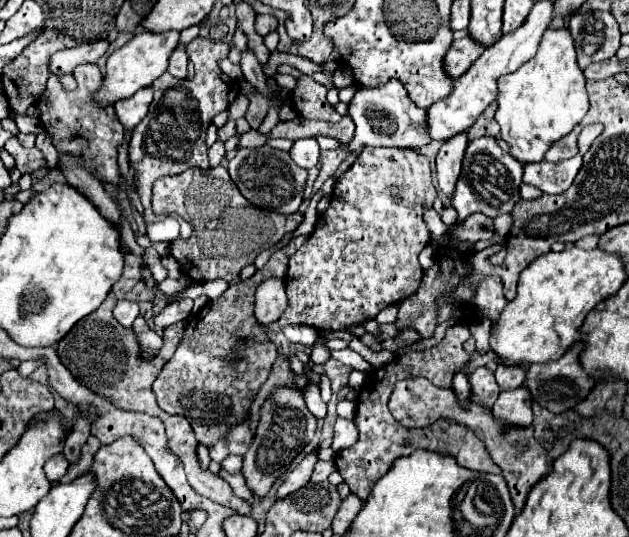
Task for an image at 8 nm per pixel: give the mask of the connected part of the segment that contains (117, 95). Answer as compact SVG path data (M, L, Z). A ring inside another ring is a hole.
M138 29L136 35L118 51L114 51L108 57L106 63L106 77L102 89L96 93L96 101L104 103L116 103L118 99L126 99L138 89L152 85L154 79L158 79L168 69L168 57L178 47L180 31L164 31L164 33L152 33L148 29Z

